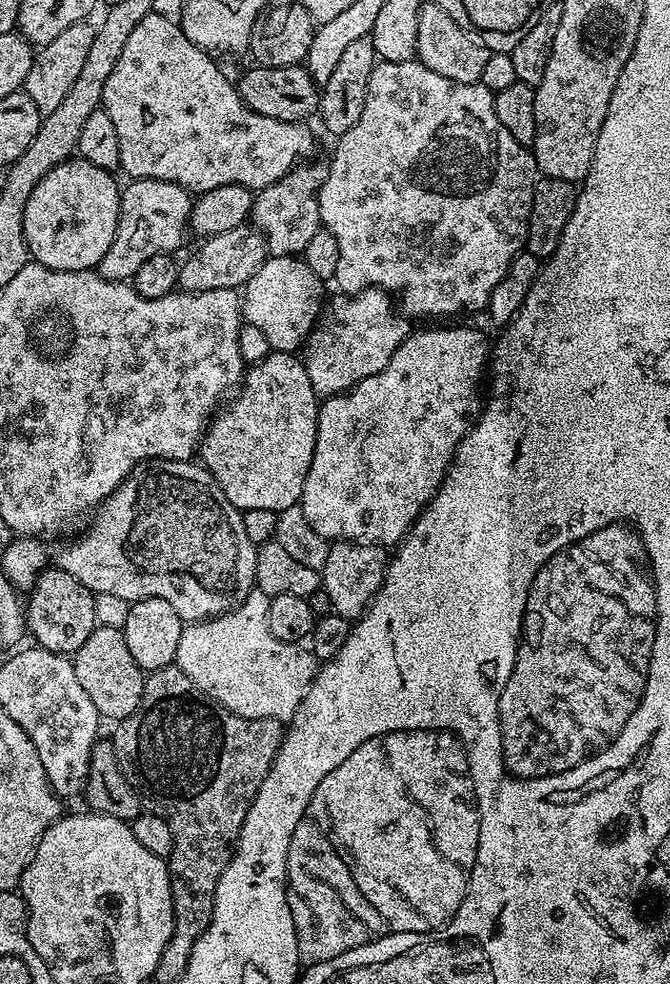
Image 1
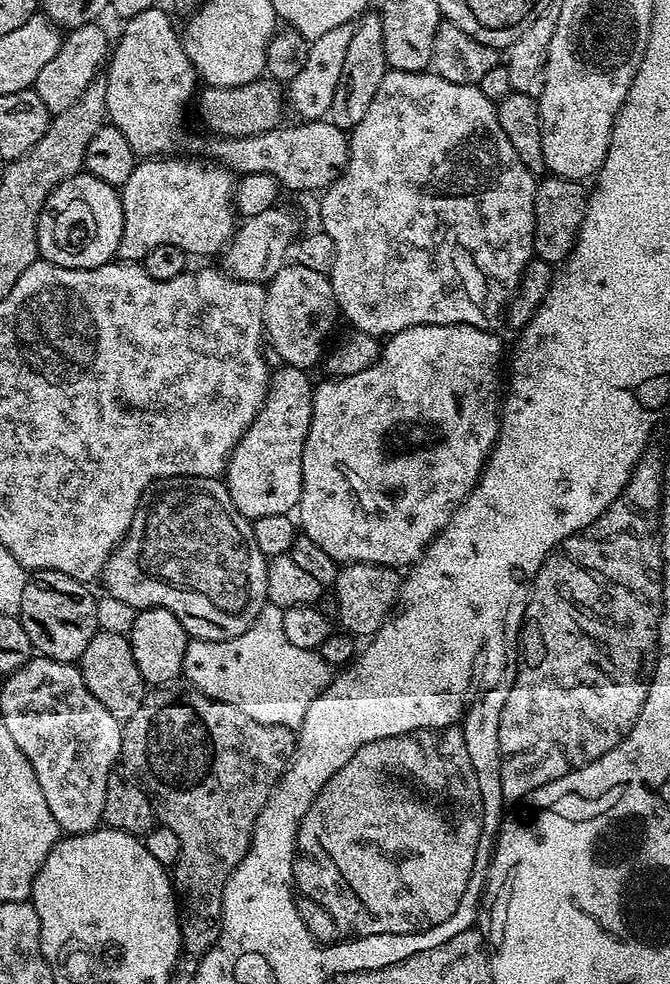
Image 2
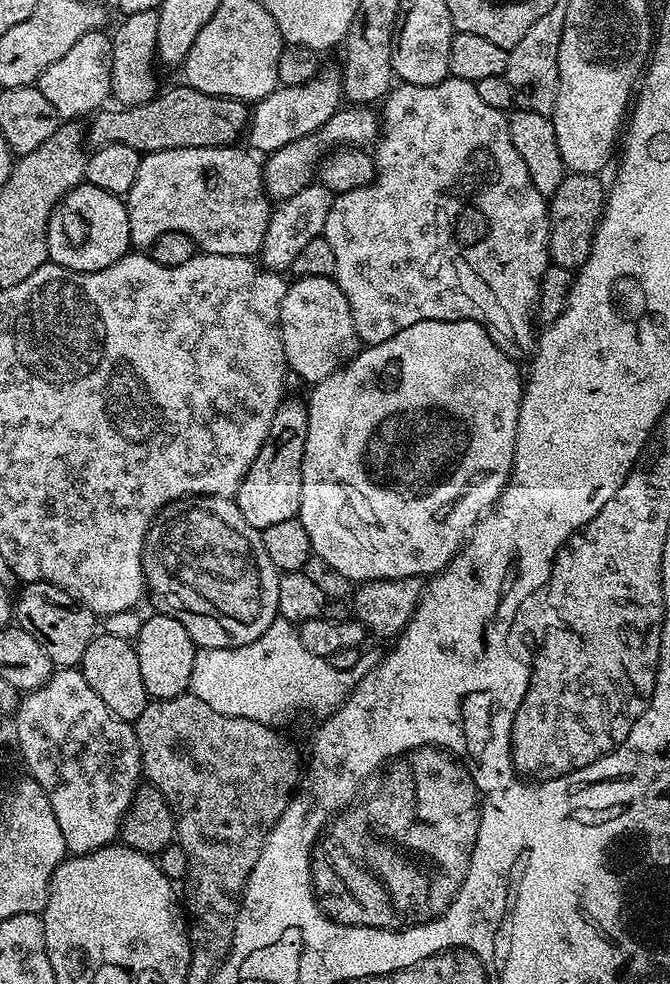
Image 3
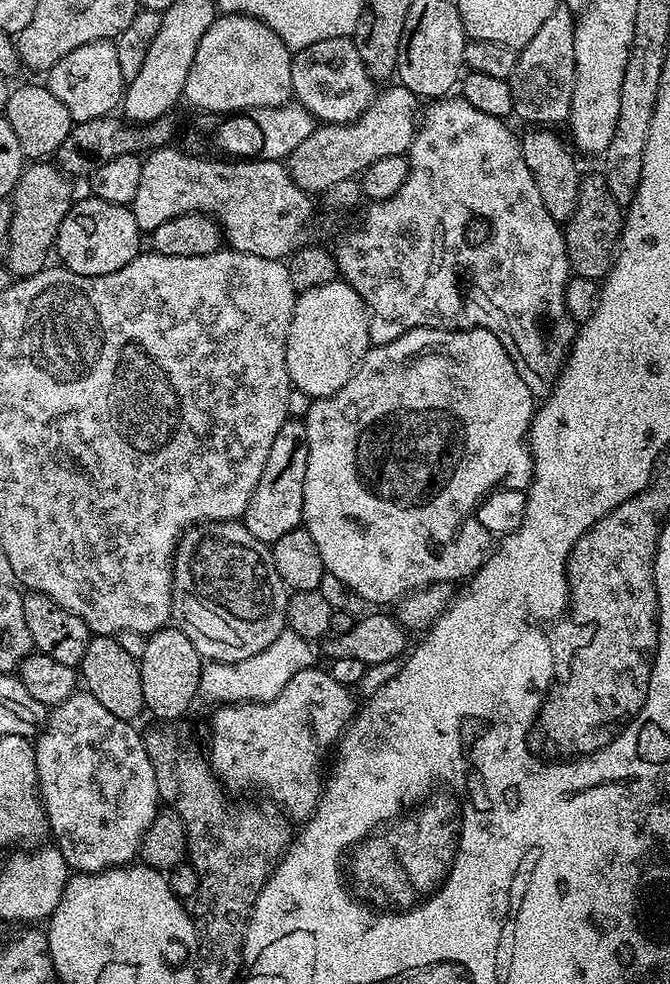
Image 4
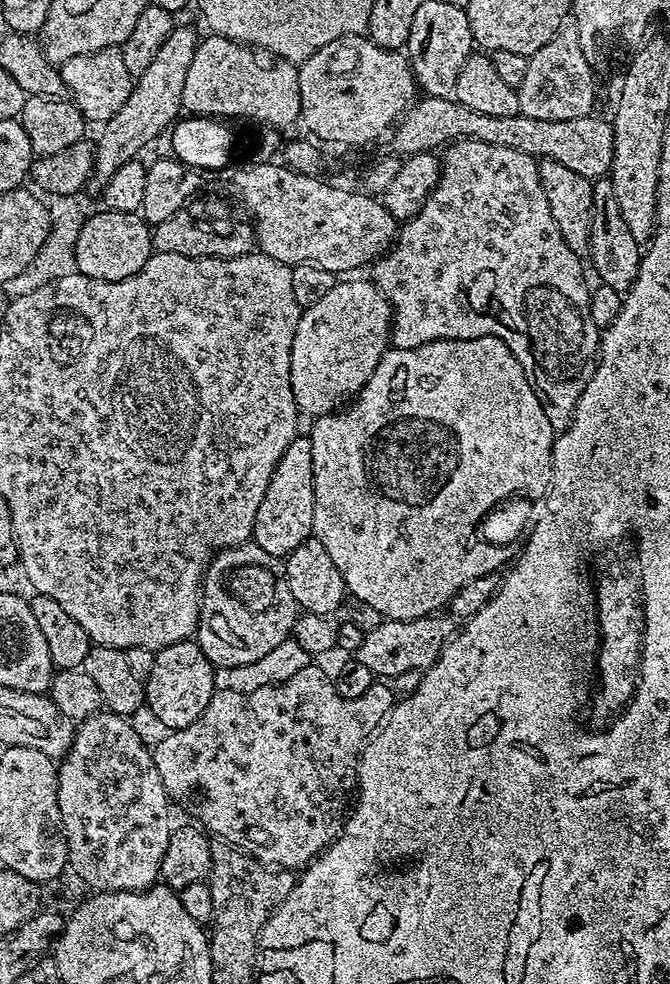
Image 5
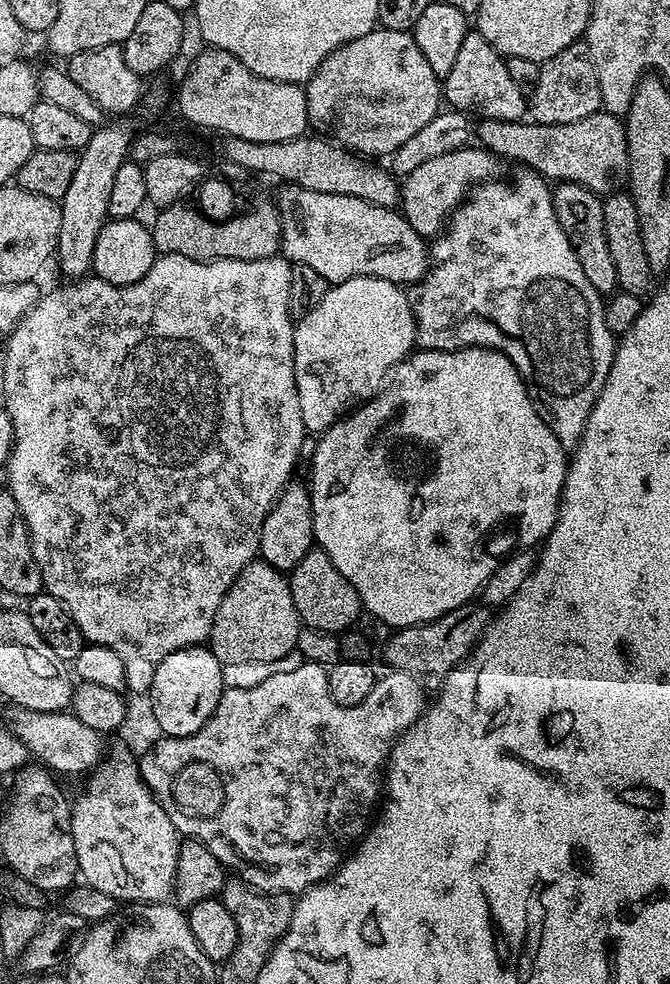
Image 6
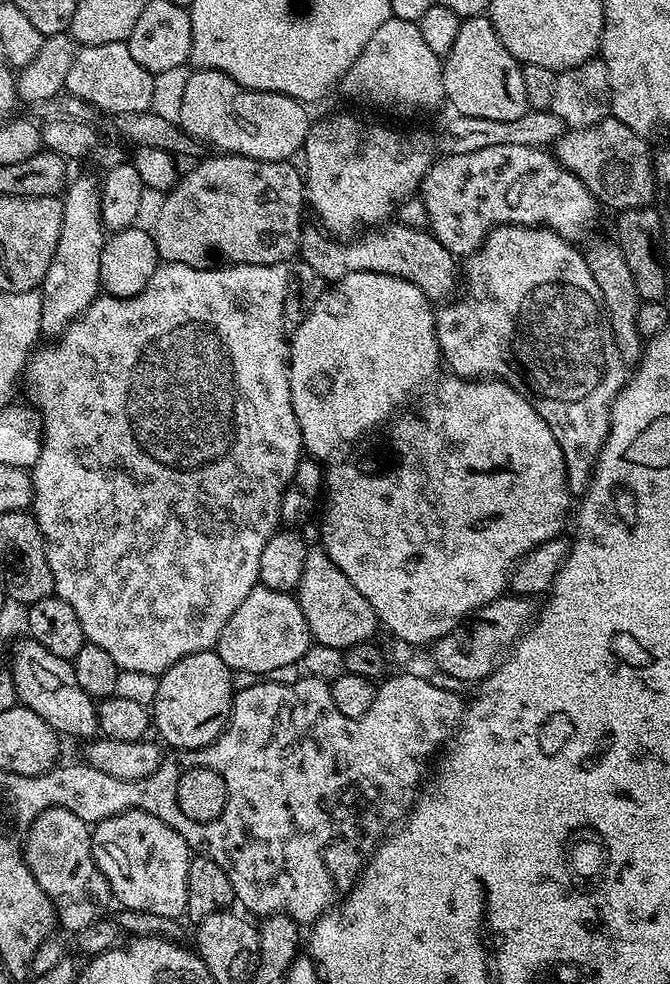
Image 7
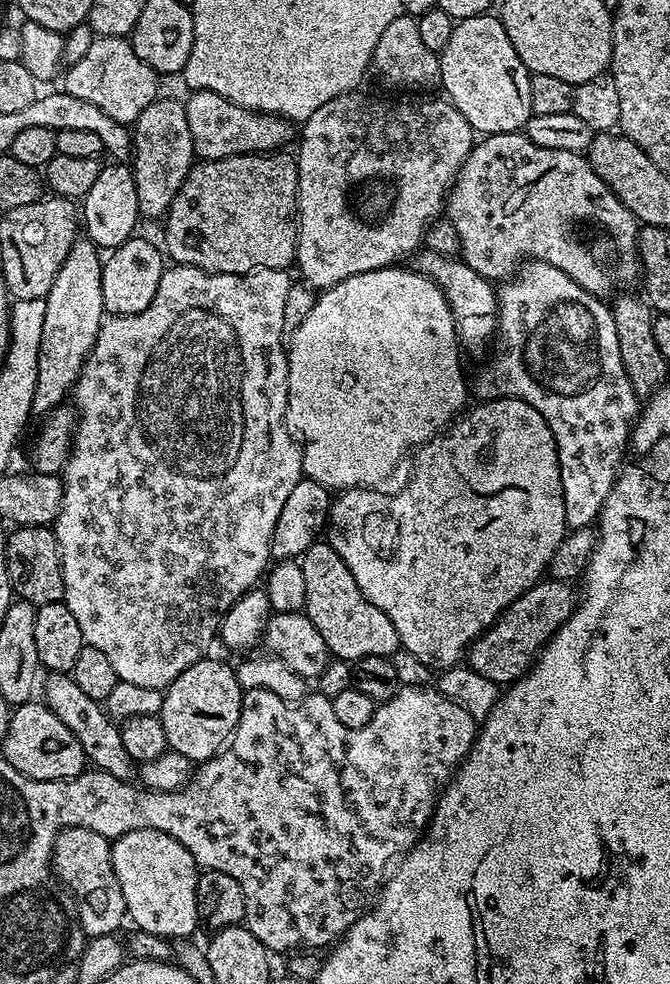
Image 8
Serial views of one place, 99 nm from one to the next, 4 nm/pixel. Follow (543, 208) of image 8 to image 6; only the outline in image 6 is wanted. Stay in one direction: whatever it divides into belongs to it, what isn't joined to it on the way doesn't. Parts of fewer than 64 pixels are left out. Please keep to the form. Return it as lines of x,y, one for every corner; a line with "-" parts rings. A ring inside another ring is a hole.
469,146
454,150
450,154
438,154
438,158
430,158
426,162
422,162
422,166
416,167
412,173
403,177
400,184
399,211
408,219
410,226
414,226
417,234
425,238
435,238
444,231
452,213
468,199
468,193
473,188
487,181
495,180
501,175
500,164
498,157
483,146

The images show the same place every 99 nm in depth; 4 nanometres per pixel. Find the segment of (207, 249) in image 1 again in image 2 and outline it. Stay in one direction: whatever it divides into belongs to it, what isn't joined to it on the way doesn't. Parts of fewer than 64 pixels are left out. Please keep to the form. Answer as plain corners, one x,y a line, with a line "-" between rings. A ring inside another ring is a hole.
274,206
270,210
262,210
262,214
249,216
237,227
222,253
222,268
229,276
259,284
272,280
278,270
284,267
289,259
290,249
298,239
298,231
296,232
295,218
280,207

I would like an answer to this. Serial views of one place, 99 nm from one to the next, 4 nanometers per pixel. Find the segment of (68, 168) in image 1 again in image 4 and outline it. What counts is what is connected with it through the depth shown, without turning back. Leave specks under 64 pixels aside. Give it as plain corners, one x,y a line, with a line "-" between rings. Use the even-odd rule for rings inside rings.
88,194
85,200
77,199
71,210
62,218
54,245
55,255
60,255
59,263
74,274
101,276
122,270
142,251
142,233
138,222
134,222
131,207
111,204
102,198

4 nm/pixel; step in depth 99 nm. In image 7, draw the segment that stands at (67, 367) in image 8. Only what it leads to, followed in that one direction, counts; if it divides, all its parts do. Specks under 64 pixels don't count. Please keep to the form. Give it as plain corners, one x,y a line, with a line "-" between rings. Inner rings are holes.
80,176
71,181
62,193
62,234
58,238
58,246
54,250
54,258
50,258
50,270
46,270
46,278
42,285
44,305
40,319
40,331
45,337
61,336
85,310
92,301
101,295
100,259
106,239
106,229
102,222
102,202
100,201
100,180
92,176

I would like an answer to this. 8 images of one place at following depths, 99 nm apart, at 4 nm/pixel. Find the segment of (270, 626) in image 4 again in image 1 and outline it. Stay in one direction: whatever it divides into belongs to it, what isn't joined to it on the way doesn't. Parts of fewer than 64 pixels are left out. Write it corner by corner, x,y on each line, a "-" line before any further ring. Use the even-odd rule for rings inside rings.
144,460
141,464
136,464
134,470
110,494
105,498
103,504
96,509
91,517
92,525
81,534
77,540
72,540
54,560
55,567
66,570
82,582
94,594
114,594
117,598
126,598
129,602
141,600
142,598
166,598
174,610
178,610
180,619
185,622
195,622
206,620
209,616
221,616
223,612
229,612
237,604
243,604
249,592
256,587
256,549
257,545
250,542
246,534
246,526
242,526
242,513
239,508
235,508
222,494
218,482
199,463
192,460

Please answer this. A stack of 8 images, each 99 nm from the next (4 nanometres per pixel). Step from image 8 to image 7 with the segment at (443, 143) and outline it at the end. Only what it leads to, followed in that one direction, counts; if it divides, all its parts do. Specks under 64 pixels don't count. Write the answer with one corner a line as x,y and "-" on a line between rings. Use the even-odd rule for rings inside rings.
328,116
325,120
320,120
311,125
308,129
308,137
302,149
302,175
304,177
304,191
306,193
306,204
317,216
319,227
336,238
352,238
363,230
371,230
377,226
383,226
393,219
394,213
404,200
408,197
415,197
420,191
420,184
424,181
424,176
428,168
434,163
432,156
432,144
420,132
399,132
396,128
387,128
384,124
371,124
368,120
359,120
356,116

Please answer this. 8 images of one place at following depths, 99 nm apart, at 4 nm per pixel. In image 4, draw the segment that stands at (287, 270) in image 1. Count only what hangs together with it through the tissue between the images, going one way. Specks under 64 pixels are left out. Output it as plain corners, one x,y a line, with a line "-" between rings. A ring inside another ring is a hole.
342,278
326,282
326,286
314,286
299,293
290,318
290,330
286,334
286,370
292,379
293,389
297,393
305,392
308,398
333,396
349,378
356,373
356,367
363,360
370,347
370,330
368,329
368,307
364,300

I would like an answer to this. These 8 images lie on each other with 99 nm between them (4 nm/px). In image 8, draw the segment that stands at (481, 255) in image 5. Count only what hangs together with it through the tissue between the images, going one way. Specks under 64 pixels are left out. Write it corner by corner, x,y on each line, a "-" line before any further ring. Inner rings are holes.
528,260
520,265
515,276
499,285
498,327
491,354
488,369
478,373
476,381
471,381
471,395
480,402
512,396
534,406
534,410
546,418
546,426
550,426
558,450
562,506
566,506
568,527
595,525
625,463
632,426
642,408
634,386
630,386
630,378
626,378
626,366
622,366
622,350
618,350
618,330
614,330
611,307
601,297
582,290
582,286
574,282
570,274
558,270
558,266

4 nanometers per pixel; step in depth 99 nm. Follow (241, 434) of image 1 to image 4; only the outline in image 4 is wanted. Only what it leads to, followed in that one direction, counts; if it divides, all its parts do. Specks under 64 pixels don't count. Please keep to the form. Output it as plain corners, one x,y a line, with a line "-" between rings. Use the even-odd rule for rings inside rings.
290,418
278,430
274,443
270,445
270,458
266,458
266,470
262,470
262,478
246,506
242,522
254,538
271,546
282,534
290,534
290,530
301,527
304,511
304,487
306,486
306,426
303,419

